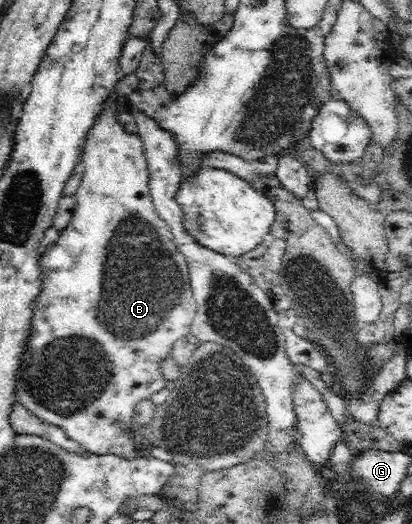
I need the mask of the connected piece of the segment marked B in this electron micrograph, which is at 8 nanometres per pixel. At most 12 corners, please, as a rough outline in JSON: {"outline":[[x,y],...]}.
{"outline":[[105,102],[39,257],[16,400],[137,459],[185,257]]}

